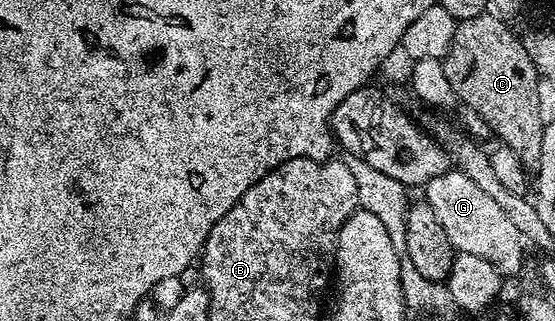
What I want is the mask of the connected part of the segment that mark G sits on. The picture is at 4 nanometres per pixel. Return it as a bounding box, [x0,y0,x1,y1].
[425,170,524,277]

